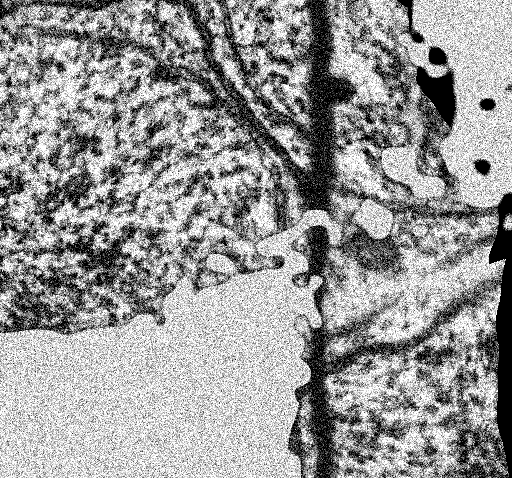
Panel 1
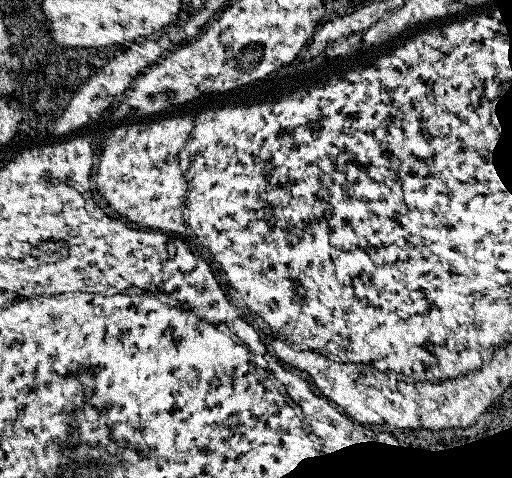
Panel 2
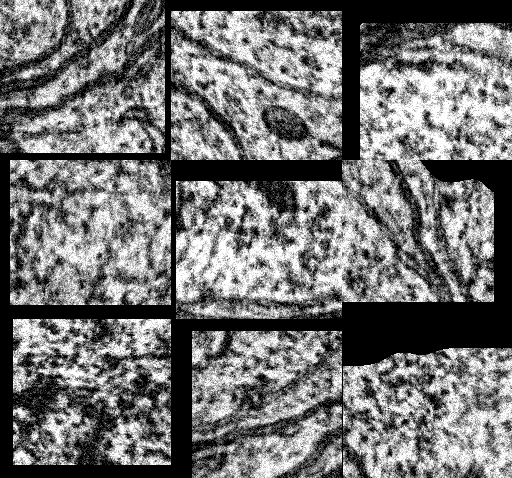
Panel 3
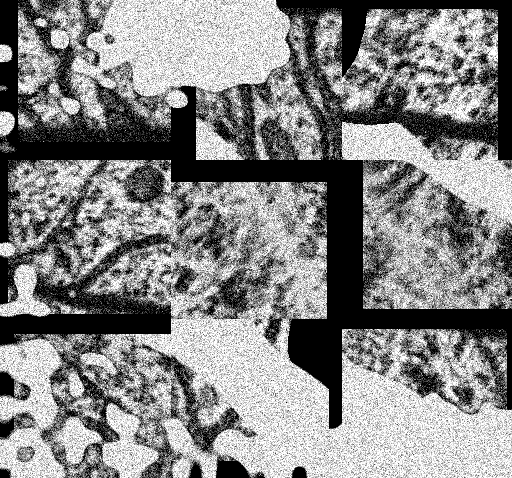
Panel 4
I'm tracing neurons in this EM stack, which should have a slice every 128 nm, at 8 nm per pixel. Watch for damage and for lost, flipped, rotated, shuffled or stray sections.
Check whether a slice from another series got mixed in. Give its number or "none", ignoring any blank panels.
none

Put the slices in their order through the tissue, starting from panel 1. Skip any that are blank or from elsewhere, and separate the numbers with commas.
1, 3, 4, 2

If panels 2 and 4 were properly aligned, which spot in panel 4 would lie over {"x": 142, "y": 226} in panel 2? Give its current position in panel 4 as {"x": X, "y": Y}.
{"x": 120, "y": 265}

